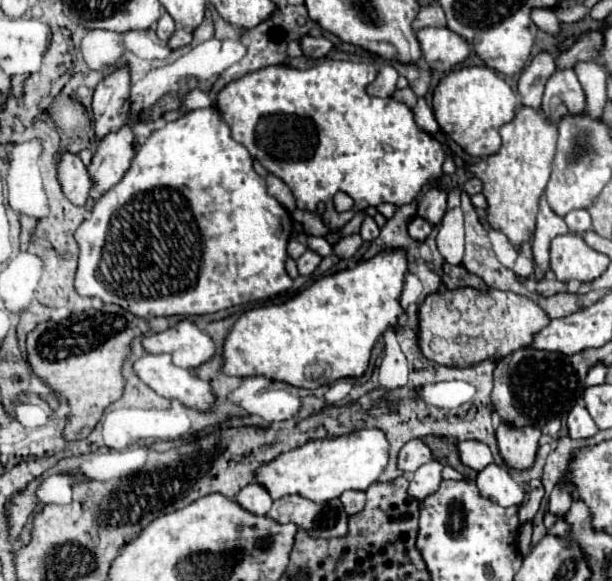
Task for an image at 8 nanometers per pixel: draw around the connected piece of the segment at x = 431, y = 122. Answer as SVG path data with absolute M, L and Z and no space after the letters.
M421 97L419 101L417 101L417 105L413 107L413 115L415 115L415 121L417 121L417 125L423 129L423 131L427 131L429 135L437 135L439 133L439 125L437 125L437 121L435 121L435 117L433 117L433 111L431 111L431 107L427 105L427 101Z

